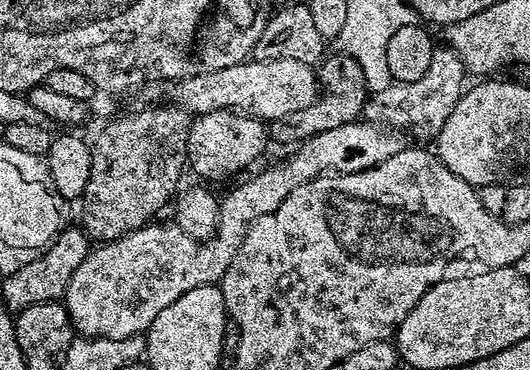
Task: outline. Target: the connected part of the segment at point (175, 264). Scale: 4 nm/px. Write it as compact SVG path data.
M363 118L334 130L322 130L322 134L303 141L289 160L264 168L257 176L249 175L246 178L249 180L223 196L220 227L209 240L190 238L174 222L153 222L122 238L93 247L82 266L74 270L74 278L70 278L62 297L73 329L84 338L107 340L125 340L147 333L154 318L170 302L178 302L186 290L203 284L219 284L250 226L262 214L278 210L298 186L306 186L306 182L320 176L370 170L401 152L406 146L404 136L403 131L370 124Z

